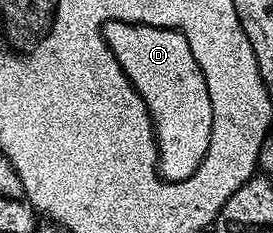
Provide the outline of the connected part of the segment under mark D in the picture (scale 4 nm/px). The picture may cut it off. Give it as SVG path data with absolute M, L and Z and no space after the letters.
M120 19L105 23L102 34L118 65L122 65L132 87L142 97L148 116L152 119L160 178L166 183L177 183L194 177L209 149L214 129L214 109L210 105L210 89L206 85L206 77L198 61L194 61L192 43L186 41L186 37L175 27L151 27L145 23L124 23Z

